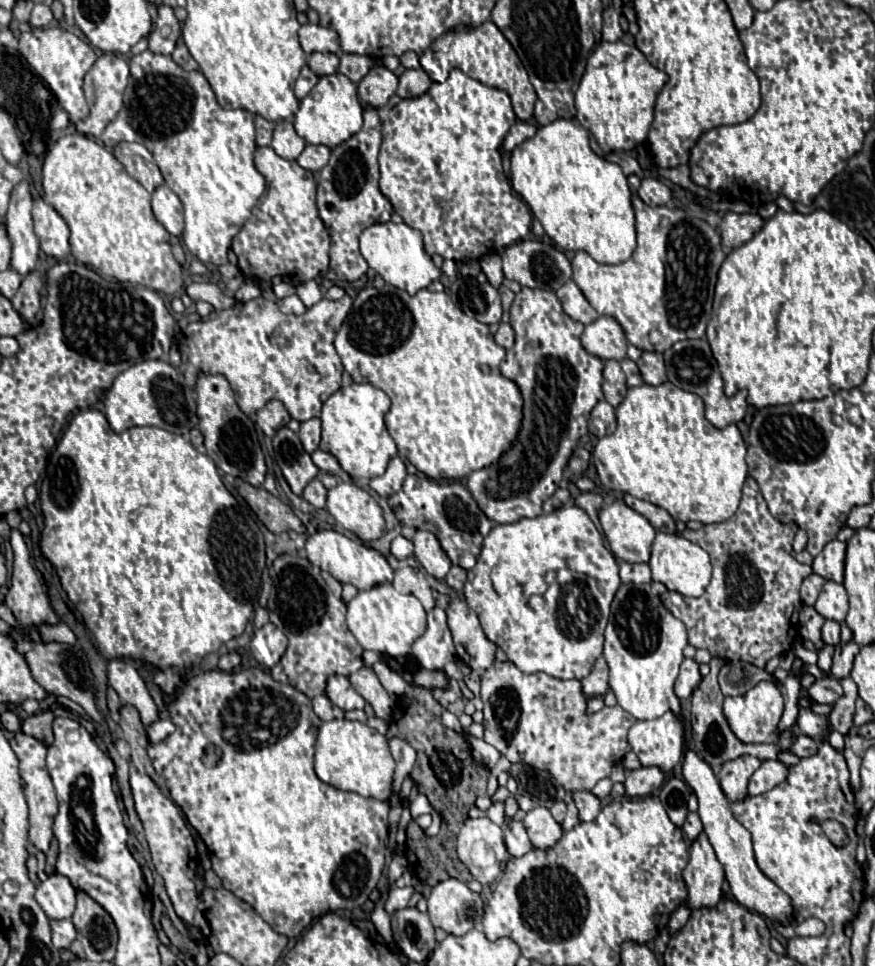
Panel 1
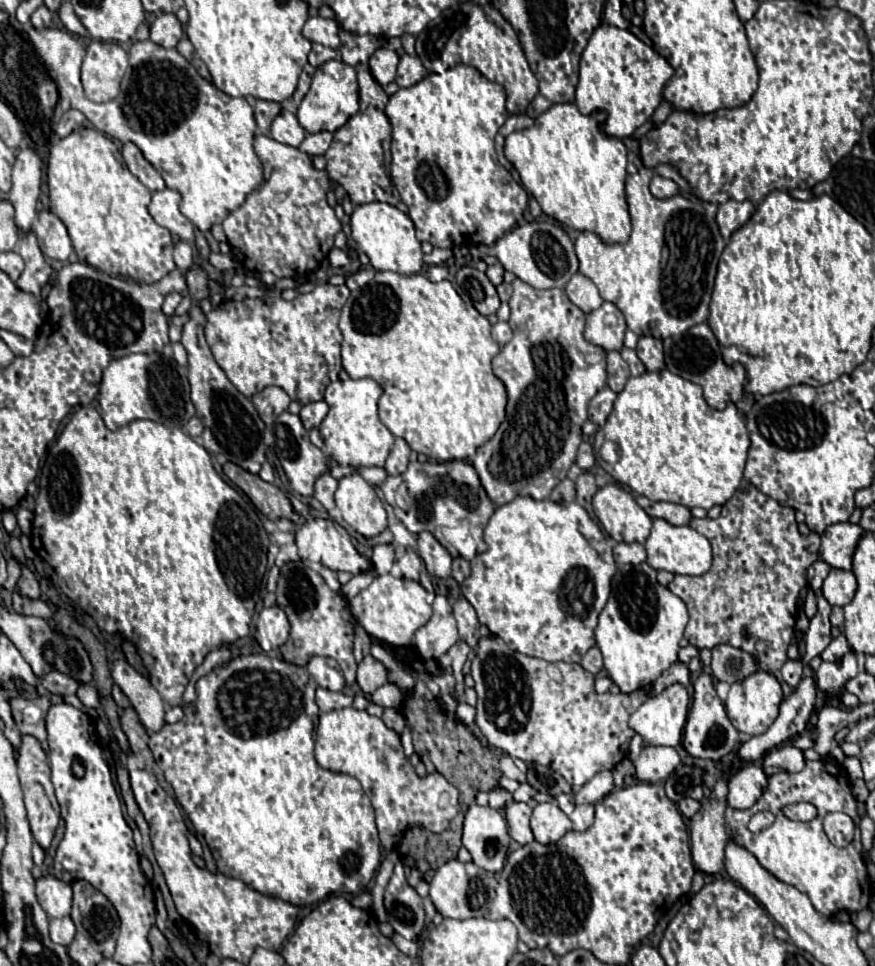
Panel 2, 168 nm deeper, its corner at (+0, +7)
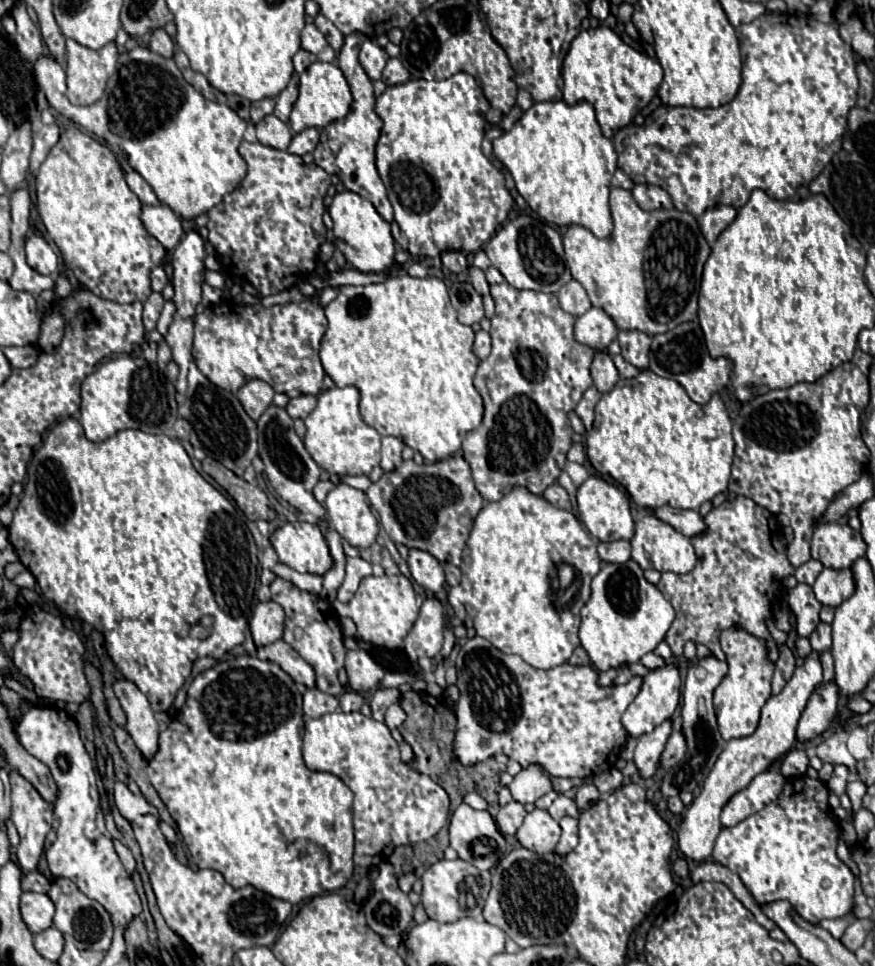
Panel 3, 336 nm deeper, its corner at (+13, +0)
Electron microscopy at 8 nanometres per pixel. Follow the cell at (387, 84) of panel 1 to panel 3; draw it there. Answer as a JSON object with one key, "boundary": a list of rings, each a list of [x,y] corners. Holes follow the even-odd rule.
{"boundary":[[[375,39],[363,41],[361,53],[359,53],[359,63],[363,65],[363,69],[365,69],[365,73],[369,75],[371,81],[381,79],[381,73],[383,73],[383,67],[385,67],[387,59],[389,59],[389,55],[385,53],[385,49],[381,49],[377,45]]]}

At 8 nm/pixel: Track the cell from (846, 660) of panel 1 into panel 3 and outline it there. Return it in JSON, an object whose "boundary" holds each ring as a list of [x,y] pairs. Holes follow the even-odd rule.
{"boundary":[[[835,681],[817,685],[797,725],[797,739],[809,741],[821,735],[831,725],[837,711],[837,703],[839,703],[839,687]]]}

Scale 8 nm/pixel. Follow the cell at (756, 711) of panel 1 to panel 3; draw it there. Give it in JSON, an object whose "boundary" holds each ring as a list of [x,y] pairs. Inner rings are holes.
{"boundary":[[[729,627],[721,633],[721,649],[727,655],[729,673],[715,689],[715,715],[719,723],[721,737],[725,741],[729,739],[741,739],[749,737],[757,725],[759,725],[759,713],[765,701],[771,697],[771,677],[773,677],[773,663],[767,659],[765,643],[751,633],[745,633],[745,629]]]}

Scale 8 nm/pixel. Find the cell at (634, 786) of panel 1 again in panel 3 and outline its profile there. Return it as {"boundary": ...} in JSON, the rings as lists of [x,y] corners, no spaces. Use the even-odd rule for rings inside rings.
{"boundary":[[[665,721],[665,725],[659,725],[653,733],[647,733],[645,737],[637,739],[633,763],[637,765],[637,771],[643,779],[655,777],[669,735],[671,735],[671,721]]]}

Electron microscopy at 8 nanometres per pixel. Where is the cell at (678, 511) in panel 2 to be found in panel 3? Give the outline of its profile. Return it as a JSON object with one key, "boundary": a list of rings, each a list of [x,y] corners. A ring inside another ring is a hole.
{"boundary":[[[665,505],[665,507],[655,509],[653,515],[657,519],[661,519],[663,523],[671,525],[673,529],[677,529],[679,533],[683,533],[685,537],[693,537],[693,535],[705,531],[705,523],[697,511],[683,511],[683,509],[673,509],[673,507]]]}

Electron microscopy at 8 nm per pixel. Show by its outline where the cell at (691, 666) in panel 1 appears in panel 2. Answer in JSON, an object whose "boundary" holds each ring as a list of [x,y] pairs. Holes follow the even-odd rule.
{"boundary":[[[484,636],[478,642],[476,656],[472,660],[472,678],[474,678],[474,690],[478,694],[476,702],[476,726],[480,728],[482,736],[488,740],[488,744],[500,748],[512,758],[520,758],[524,762],[536,762],[542,766],[550,766],[554,772],[562,774],[572,786],[586,784],[596,772],[600,770],[612,770],[624,756],[630,746],[630,738],[634,736],[634,730],[628,726],[630,712],[636,710],[648,696],[660,694],[664,688],[668,688],[674,682],[680,682],[684,686],[690,684],[690,670],[686,664],[674,664],[670,670],[664,670],[656,682],[650,686],[636,690],[634,694],[598,694],[594,690],[594,674],[584,670],[580,664],[568,664],[568,662],[546,662],[540,658],[518,654],[516,650],[510,650],[506,642],[498,636]],[[586,710],[598,710],[600,714],[592,720],[586,718]]]}

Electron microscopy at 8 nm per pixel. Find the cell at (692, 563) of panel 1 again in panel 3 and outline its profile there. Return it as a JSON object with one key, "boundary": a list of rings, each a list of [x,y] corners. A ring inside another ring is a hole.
{"boundary":[[[647,515],[645,519],[635,523],[635,535],[631,539],[631,547],[633,547],[631,559],[637,561],[641,569],[657,569],[659,573],[673,571],[673,573],[683,575],[683,573],[693,571],[693,567],[697,563],[691,541],[685,535],[681,535],[679,531],[675,531],[673,527],[669,527],[667,523],[653,517],[653,515]]]}

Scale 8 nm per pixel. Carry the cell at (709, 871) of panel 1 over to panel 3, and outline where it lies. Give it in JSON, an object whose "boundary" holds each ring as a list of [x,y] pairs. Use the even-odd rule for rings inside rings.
{"boundary":[[[811,653],[801,667],[795,669],[793,677],[787,681],[787,685],[783,687],[783,691],[779,695],[771,695],[769,701],[763,705],[761,709],[761,721],[759,727],[753,735],[743,737],[743,739],[733,739],[725,745],[725,749],[721,751],[717,763],[713,765],[711,773],[707,775],[703,789],[699,793],[699,797],[689,805],[689,809],[683,815],[683,821],[679,825],[679,849],[681,853],[691,859],[691,861],[707,861],[711,857],[717,833],[721,831],[721,821],[719,821],[719,813],[725,805],[725,801],[729,801],[729,797],[737,791],[741,791],[745,785],[749,785],[749,781],[765,771],[773,761],[777,761],[779,757],[783,757],[795,743],[795,729],[801,717],[801,711],[807,705],[809,695],[813,693],[813,689],[823,681],[821,675],[821,663],[819,663],[819,653]]]}

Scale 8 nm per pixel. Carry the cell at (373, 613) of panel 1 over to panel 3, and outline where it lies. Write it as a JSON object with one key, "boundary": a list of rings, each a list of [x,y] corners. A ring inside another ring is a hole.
{"boundary":[[[403,575],[393,577],[365,577],[355,593],[355,597],[347,603],[347,617],[351,617],[357,625],[357,637],[385,649],[397,649],[405,635],[417,621],[417,615],[424,601],[423,596],[413,591],[413,585]]]}

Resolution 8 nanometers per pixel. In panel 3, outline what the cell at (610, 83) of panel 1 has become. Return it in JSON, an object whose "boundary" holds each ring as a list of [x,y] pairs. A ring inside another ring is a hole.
{"boundary":[[[597,27],[581,31],[571,41],[571,49],[563,61],[563,79],[563,101],[567,105],[589,101],[595,107],[603,135],[611,139],[619,129],[627,127],[643,107],[649,105],[663,79],[663,69],[659,61],[653,61],[623,43],[609,27]]]}

